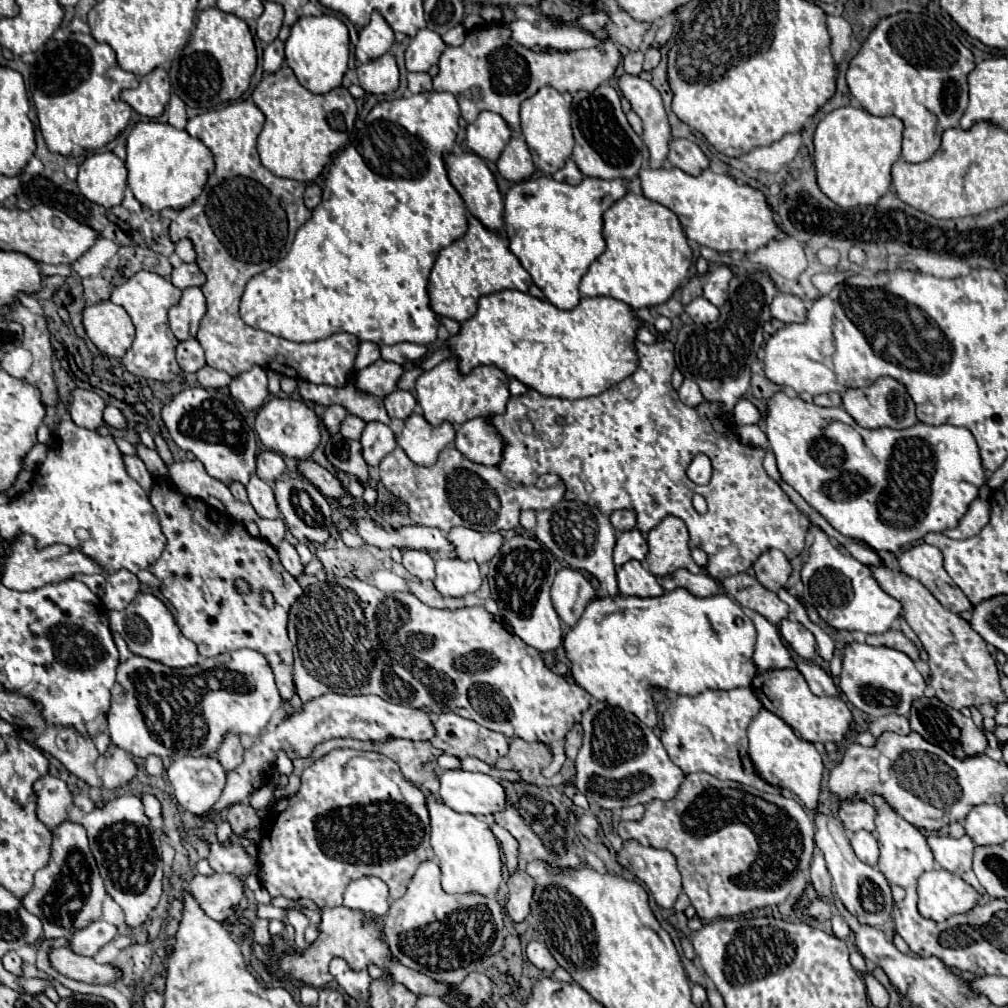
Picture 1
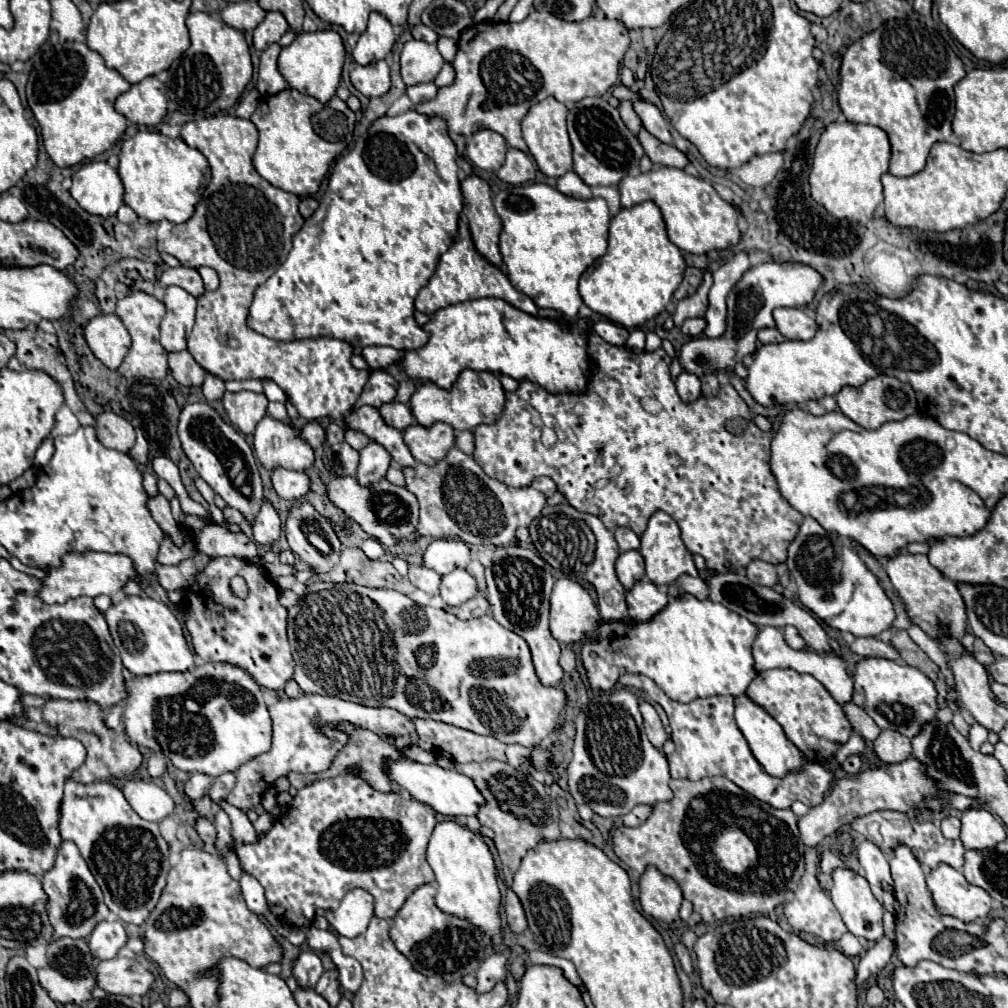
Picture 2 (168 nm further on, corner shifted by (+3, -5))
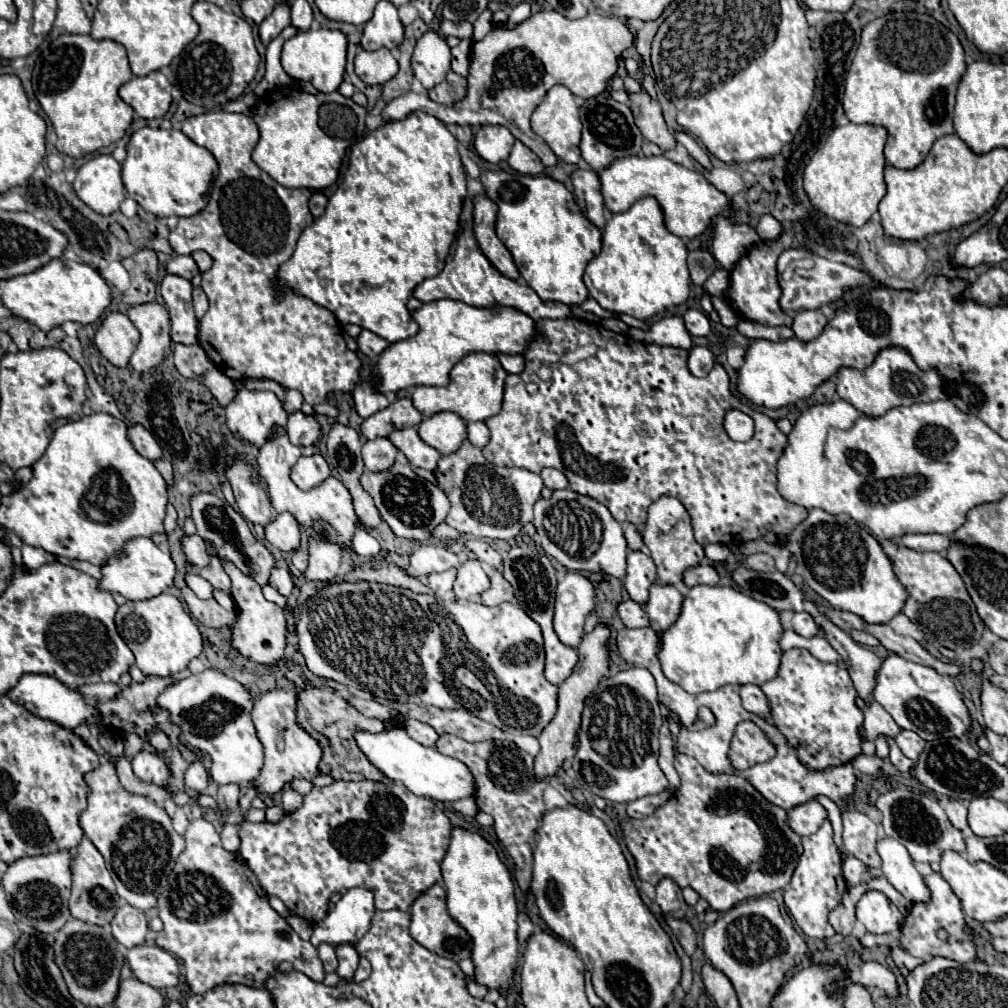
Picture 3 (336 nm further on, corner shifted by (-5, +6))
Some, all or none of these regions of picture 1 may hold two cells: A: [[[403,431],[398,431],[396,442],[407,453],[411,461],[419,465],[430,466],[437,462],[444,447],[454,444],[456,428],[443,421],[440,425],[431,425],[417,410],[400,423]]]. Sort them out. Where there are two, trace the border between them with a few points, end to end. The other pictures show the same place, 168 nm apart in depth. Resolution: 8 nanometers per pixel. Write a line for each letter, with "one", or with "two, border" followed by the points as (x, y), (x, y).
A: one

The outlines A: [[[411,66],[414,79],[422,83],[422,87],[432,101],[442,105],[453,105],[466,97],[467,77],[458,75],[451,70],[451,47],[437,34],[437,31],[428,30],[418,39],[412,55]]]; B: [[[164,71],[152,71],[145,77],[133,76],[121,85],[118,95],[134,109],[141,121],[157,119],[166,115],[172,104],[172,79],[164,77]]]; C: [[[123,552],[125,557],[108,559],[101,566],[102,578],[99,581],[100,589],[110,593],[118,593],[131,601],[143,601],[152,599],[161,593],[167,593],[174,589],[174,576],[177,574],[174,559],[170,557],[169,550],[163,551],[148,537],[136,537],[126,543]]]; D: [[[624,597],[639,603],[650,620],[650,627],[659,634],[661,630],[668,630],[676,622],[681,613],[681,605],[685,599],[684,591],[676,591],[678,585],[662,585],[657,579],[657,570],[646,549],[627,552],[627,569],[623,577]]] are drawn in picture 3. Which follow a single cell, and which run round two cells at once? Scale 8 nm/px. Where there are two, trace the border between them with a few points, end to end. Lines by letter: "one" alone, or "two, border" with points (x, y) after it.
A: two, border (451, 70), (440, 82), (426, 91)
B: one
C: one
D: two, border (657, 582), (648, 590), (647, 601), (642, 605)

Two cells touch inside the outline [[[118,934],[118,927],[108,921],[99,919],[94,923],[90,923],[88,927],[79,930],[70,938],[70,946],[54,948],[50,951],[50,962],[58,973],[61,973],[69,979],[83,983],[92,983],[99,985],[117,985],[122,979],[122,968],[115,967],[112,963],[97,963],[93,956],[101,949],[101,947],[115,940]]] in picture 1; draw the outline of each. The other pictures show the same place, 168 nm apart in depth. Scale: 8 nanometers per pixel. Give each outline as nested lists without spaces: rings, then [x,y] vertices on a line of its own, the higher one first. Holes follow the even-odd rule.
[[[99,919],[74,933],[70,938],[70,949],[78,955],[93,957],[101,947],[115,940],[117,934],[118,927],[115,924]]]
[[[70,946],[50,951],[50,962],[58,973],[83,983],[117,985],[123,977],[122,968],[112,963],[97,963],[93,957],[78,955]]]

